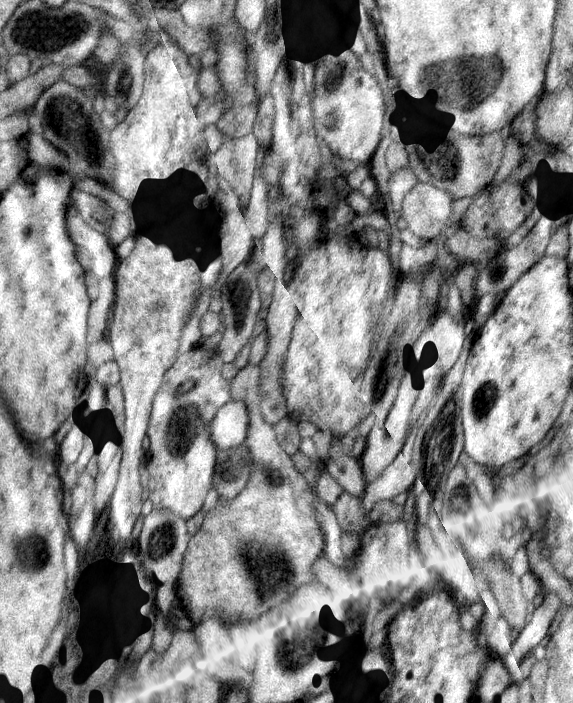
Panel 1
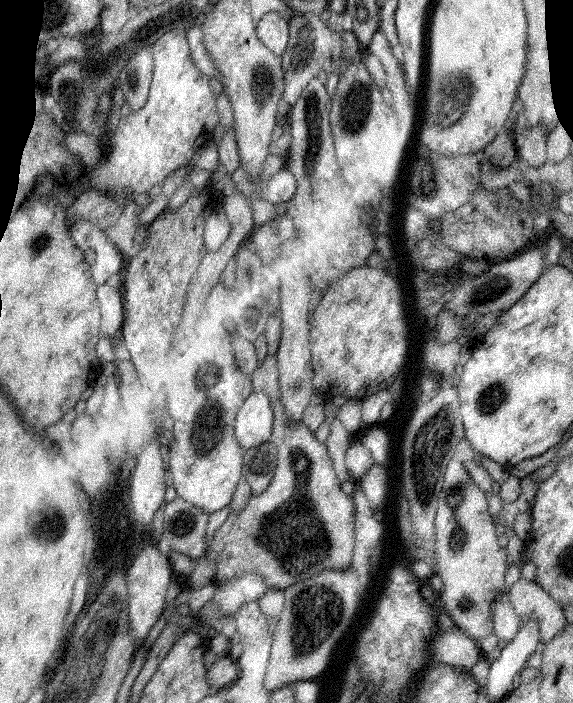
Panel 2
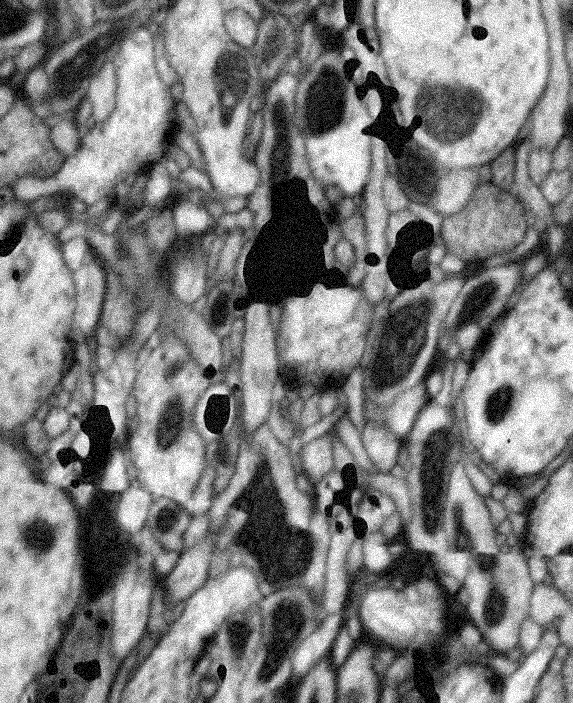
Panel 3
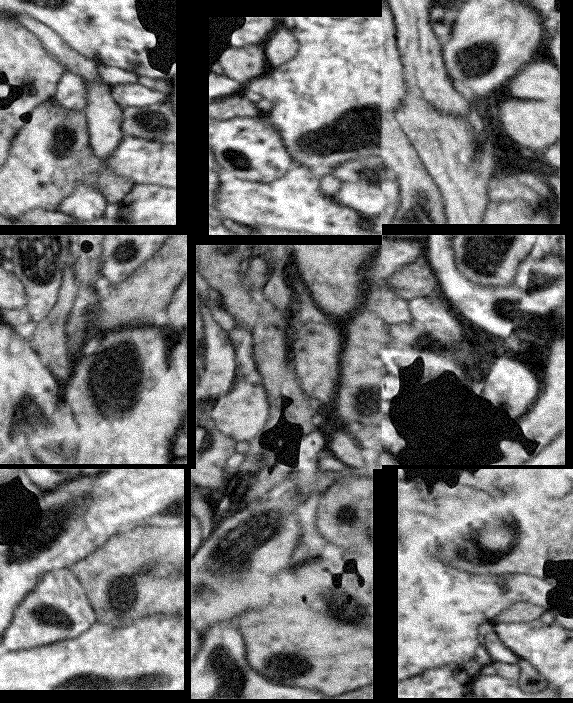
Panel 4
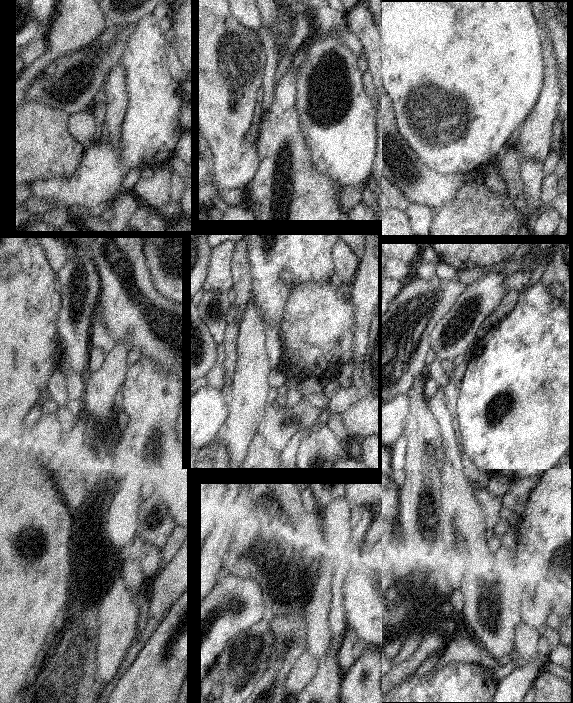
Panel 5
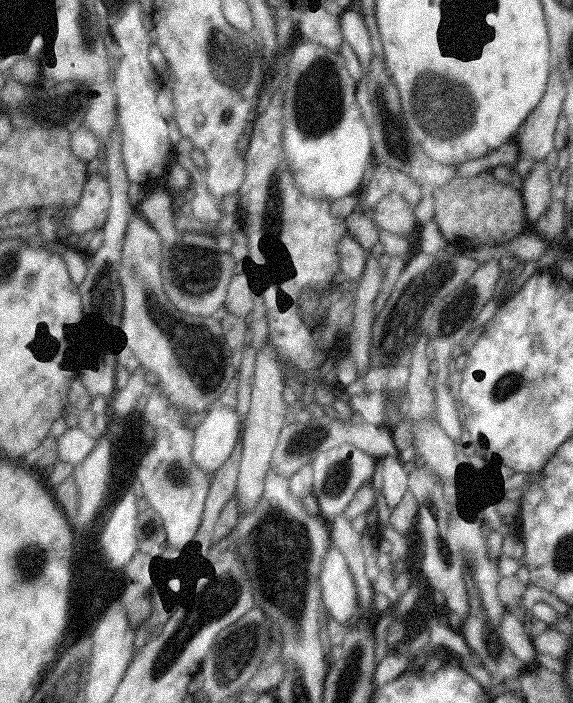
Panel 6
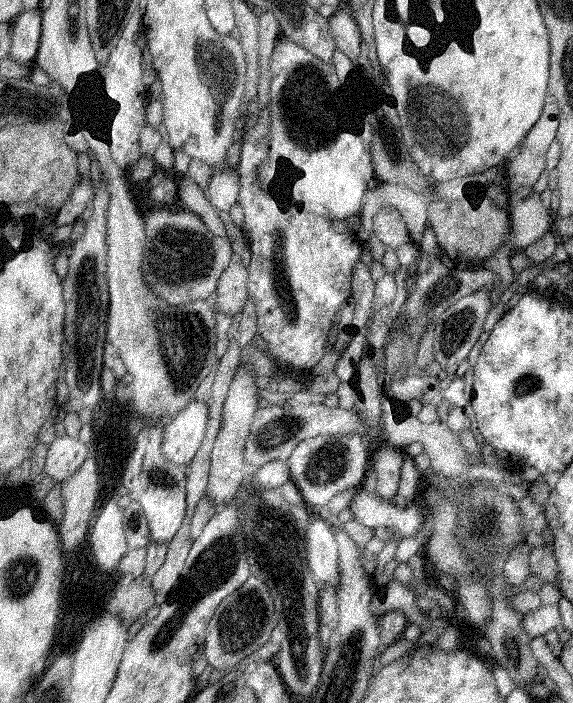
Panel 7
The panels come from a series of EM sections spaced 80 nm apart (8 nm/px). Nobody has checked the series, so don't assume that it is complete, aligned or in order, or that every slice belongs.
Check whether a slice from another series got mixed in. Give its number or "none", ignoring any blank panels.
4

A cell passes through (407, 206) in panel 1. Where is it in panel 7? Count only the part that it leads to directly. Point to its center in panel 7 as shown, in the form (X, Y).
(391, 227)

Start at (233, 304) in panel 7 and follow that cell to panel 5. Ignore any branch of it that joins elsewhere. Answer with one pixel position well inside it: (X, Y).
(220, 278)

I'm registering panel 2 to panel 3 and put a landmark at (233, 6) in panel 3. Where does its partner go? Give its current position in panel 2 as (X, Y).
(263, 8)

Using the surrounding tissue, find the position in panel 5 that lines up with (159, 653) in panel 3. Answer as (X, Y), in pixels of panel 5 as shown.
(152, 654)

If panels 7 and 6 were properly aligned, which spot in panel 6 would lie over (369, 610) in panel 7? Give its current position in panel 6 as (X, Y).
(368, 622)

